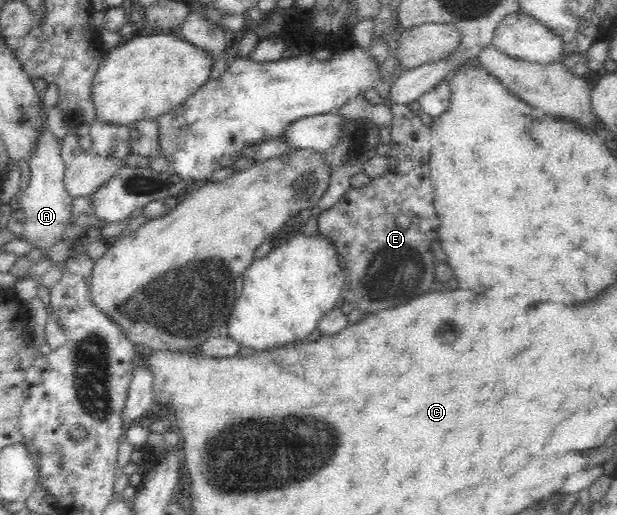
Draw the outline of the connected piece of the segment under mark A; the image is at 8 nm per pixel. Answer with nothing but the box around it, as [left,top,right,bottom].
[16,128,72,252]

